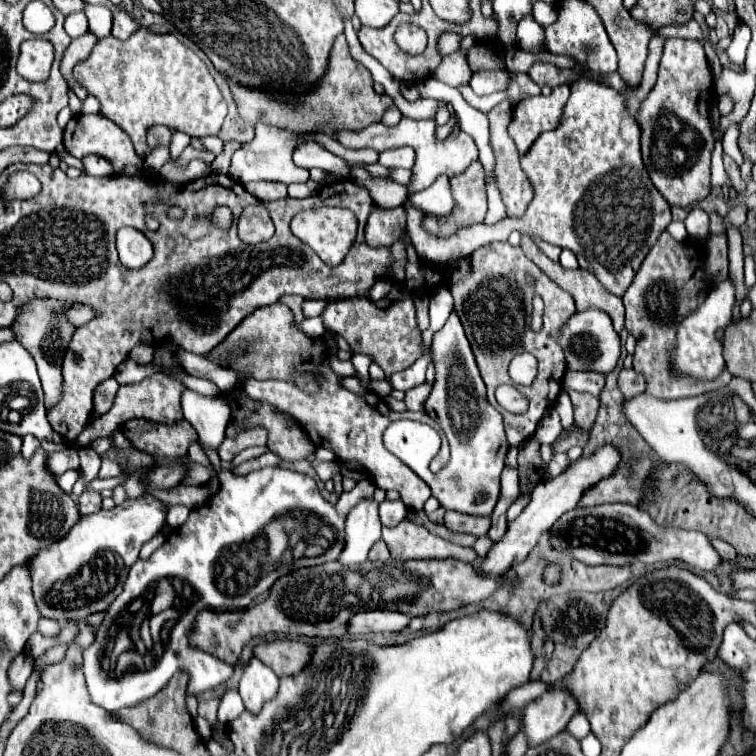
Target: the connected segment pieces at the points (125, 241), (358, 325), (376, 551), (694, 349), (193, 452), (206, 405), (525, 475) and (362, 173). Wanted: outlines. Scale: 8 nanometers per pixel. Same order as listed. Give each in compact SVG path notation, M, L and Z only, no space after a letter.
M124 227L118 231L116 249L122 265L126 265L128 269L140 269L154 257L150 239L142 231L132 227Z
M412 297L392 301L388 309L378 309L370 299L342 299L330 301L322 311L326 331L332 331L348 341L352 353L366 353L374 357L386 377L410 367L424 353L422 333L416 323L416 309Z
M378 541L372 549L370 549L370 553L368 553L368 559L372 561L386 561L390 557L390 551L386 551L386 543L384 541Z
M728 277L720 285L711 290L706 301L690 313L678 327L676 349L672 353L672 365L678 375L690 375L696 379L714 379L726 367L722 357L722 343L716 339L716 331L720 327L728 327L732 323L732 309L735 303L735 288Z
M192 441L192 443L190 443L190 447L188 447L188 457L190 457L192 461L200 463L200 465L210 465L210 461L208 461L208 457L202 453L198 441Z
M186 389L182 393L182 413L184 419L196 427L200 443L212 445L214 449L222 443L226 425L230 421L230 405L222 395L212 399Z
M530 437L518 447L518 471L520 471L520 495L532 491L542 479L546 465L540 459L540 443Z
M363 166L351 170L351 178L358 185L366 187L372 195L372 199L380 207L400 207L408 197L406 186L392 180L371 177Z

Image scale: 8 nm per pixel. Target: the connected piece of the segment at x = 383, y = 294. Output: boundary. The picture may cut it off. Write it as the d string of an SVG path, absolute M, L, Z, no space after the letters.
M380 279L380 281L376 281L376 285L370 289L370 291L372 291L372 293L370 293L370 299L372 299L372 301L386 299L386 297L388 297L388 293L390 293L390 289L392 289L392 283L390 283L390 281Z

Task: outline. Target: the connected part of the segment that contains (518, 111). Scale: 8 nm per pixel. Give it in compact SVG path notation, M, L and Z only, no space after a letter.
M560 85L552 89L552 95L548 97L544 95L530 97L514 107L508 135L514 139L520 157L524 155L526 149L530 149L530 145L538 139L540 133L552 131L560 123L562 107L566 105L568 97L570 87Z

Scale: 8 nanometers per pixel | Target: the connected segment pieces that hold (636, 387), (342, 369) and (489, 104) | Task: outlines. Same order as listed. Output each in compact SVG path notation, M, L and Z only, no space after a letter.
M622 369L618 375L618 387L624 393L624 399L632 399L634 395L646 391L646 379L634 369Z
M334 355L334 357L330 357L330 365L332 365L332 369L334 369L336 373L340 373L340 375L356 377L354 367L352 367L352 363L350 363L350 361L340 361L340 359L336 359L336 355Z
M467 84L464 87L458 87L462 97L475 109L487 114L494 106L500 101L508 100L506 91L500 91L486 96L478 96L472 91L471 87Z

